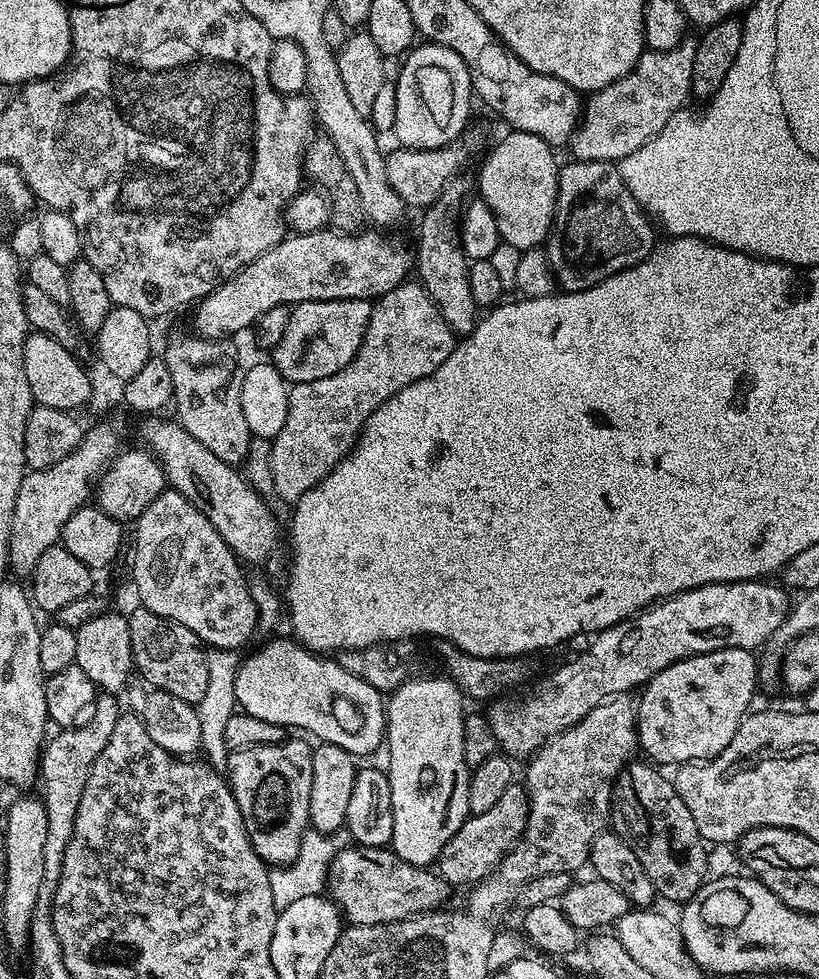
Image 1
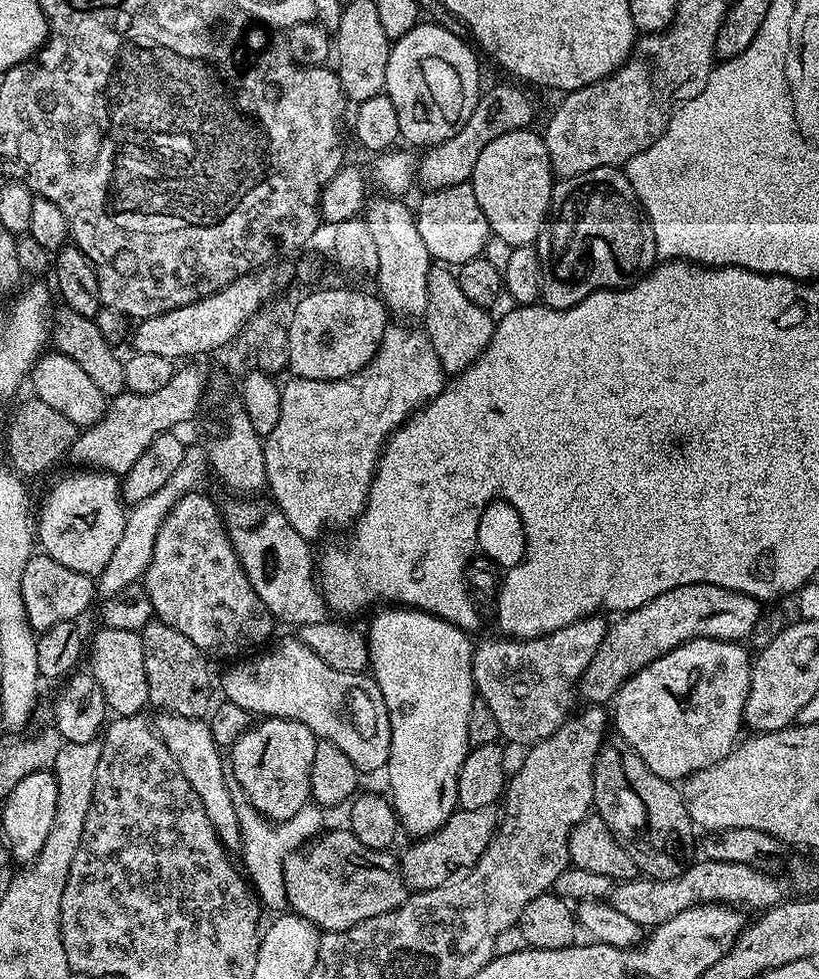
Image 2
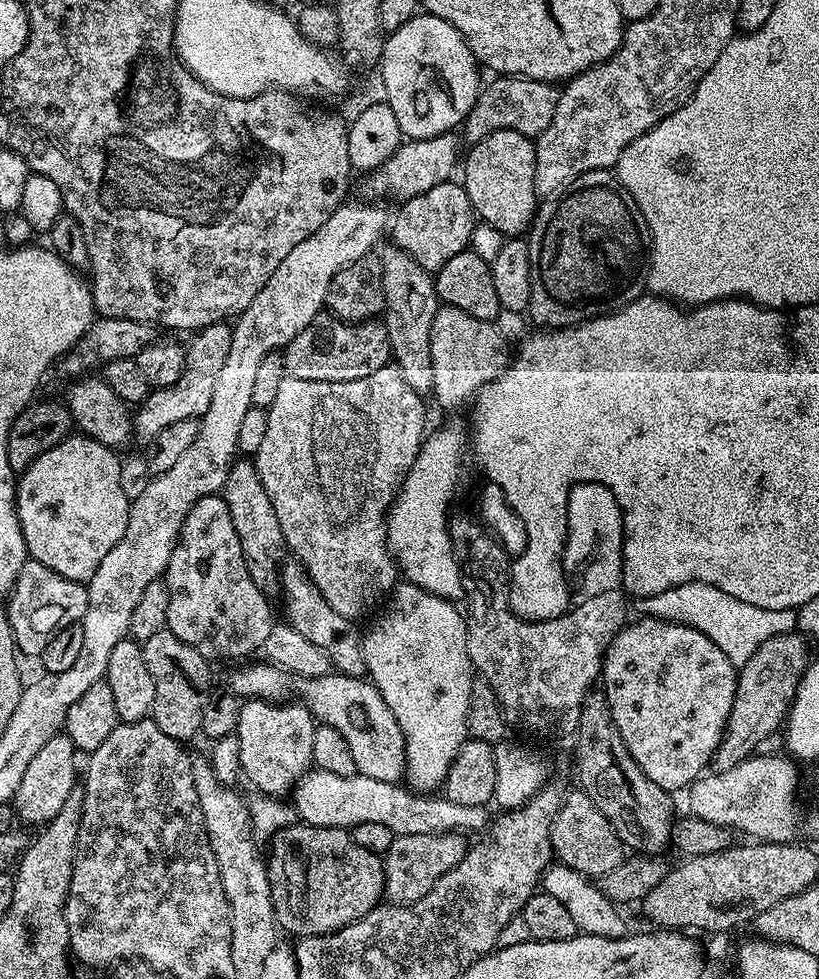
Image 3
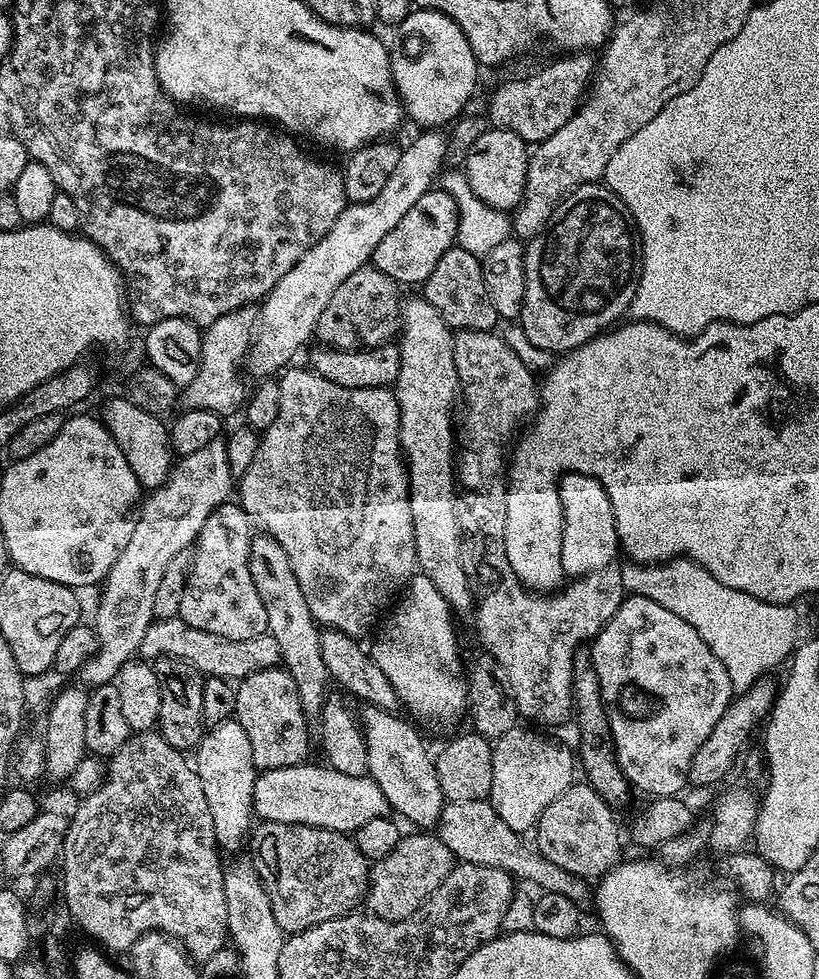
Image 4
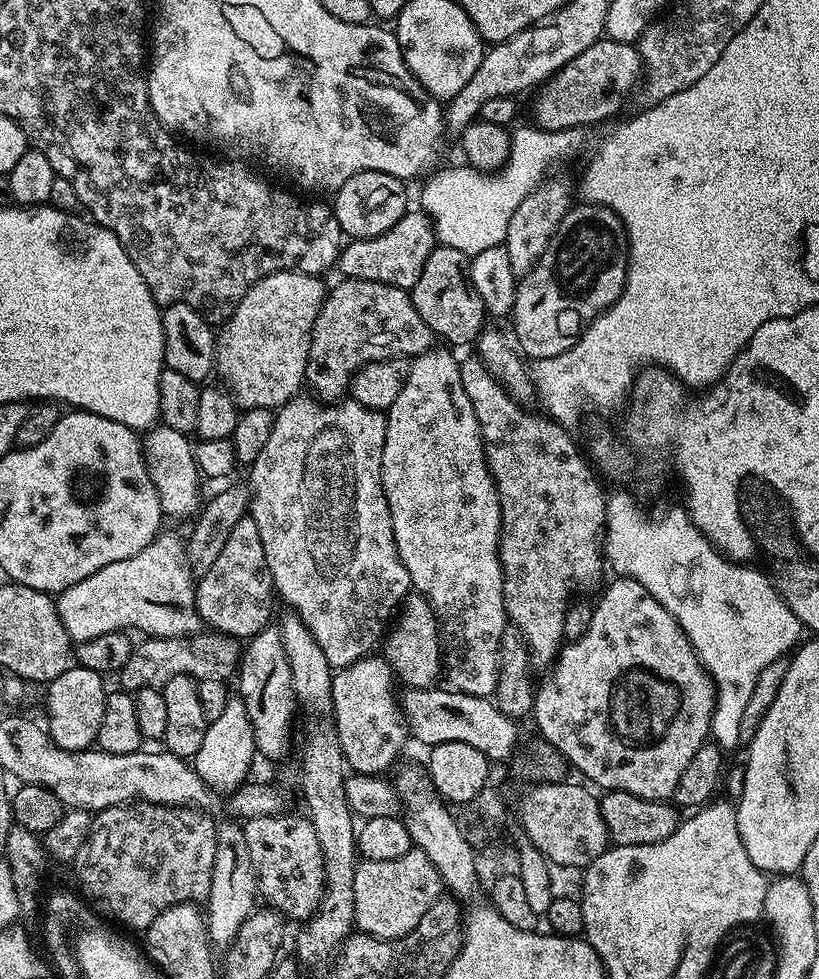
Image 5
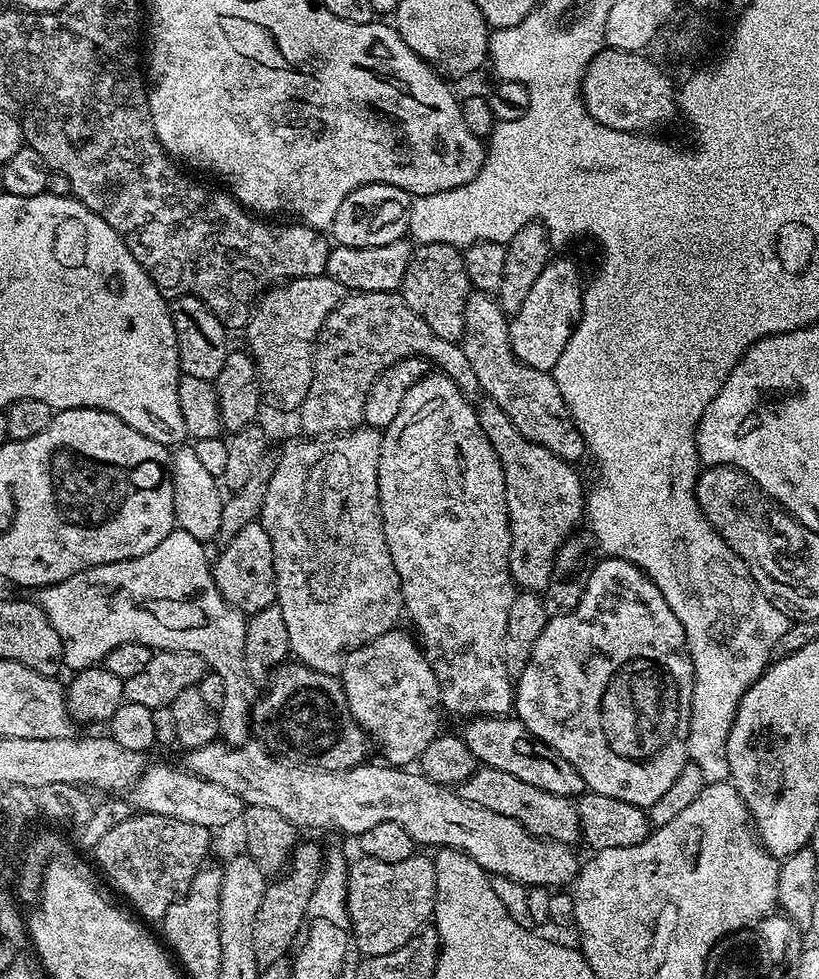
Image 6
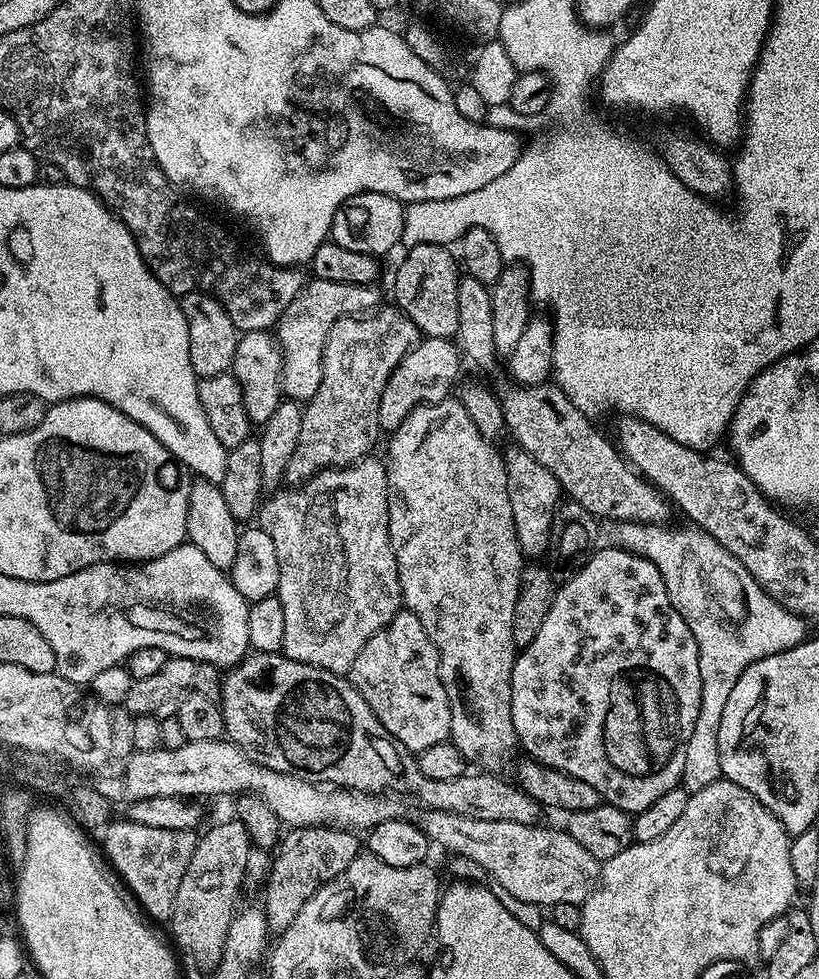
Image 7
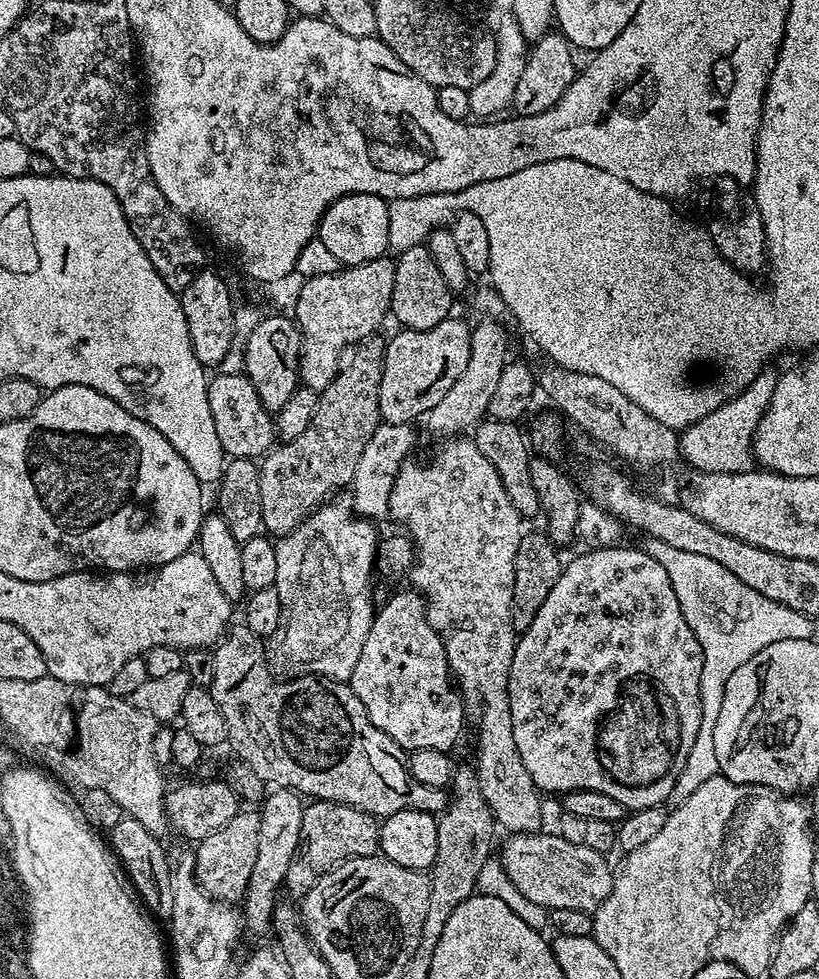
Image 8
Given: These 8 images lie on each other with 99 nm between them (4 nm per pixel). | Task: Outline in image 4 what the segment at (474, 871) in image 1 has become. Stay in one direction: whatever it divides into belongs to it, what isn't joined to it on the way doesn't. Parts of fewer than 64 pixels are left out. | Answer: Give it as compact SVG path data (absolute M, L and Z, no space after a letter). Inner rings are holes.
M428 830L413 831L413 836L401 835L398 846L386 854L386 858L371 865L368 877L367 911L383 920L405 920L421 908L424 901L454 867L452 851L440 841L439 835Z

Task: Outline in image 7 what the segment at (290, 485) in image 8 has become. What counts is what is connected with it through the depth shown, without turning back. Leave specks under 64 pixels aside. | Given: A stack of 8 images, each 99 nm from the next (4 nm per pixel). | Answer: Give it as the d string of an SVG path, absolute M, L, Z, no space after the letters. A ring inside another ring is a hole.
M395 306L377 307L375 310L367 314L357 314L354 316L343 316L338 318L338 322L334 322L334 326L330 326L330 334L326 334L326 346L322 354L322 382L318 382L318 394L314 394L314 398L310 398L303 405L304 413L302 414L302 434L298 434L298 446L294 446L294 454L290 458L290 462L286 466L283 479L292 484L292 486L303 485L305 480L322 471L323 468L343 468L350 466L356 460L361 460L363 456L369 455L373 451L372 448L376 444L376 439L382 436L380 423L378 422L378 402L382 398L382 390L386 386L386 382L390 378L390 374L398 366L398 362L402 362L402 358L411 348L415 348L420 343L422 337L420 332L414 326L414 322L410 322L410 318L404 312Z

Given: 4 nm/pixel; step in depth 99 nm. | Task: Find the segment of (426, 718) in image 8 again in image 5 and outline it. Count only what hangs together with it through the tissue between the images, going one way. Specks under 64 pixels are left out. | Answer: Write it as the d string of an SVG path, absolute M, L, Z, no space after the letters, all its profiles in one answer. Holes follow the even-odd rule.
M380 654L363 656L350 666L335 669L332 674L338 742L349 769L361 776L387 773L387 768L399 758L404 739L407 741L410 736L397 693L392 693L392 680L392 665Z

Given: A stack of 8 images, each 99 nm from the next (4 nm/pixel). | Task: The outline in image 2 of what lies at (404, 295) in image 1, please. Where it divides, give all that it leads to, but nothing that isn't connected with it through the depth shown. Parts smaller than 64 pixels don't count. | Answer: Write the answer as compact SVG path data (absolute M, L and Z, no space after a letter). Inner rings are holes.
M388 327L382 334L375 358L358 374L345 380L302 380L292 378L280 390L280 413L274 430L263 437L266 458L266 485L271 499L286 514L286 522L310 542L316 542L320 532L331 524L355 525L368 501L368 488L376 464L388 437L416 411L432 400L446 383L444 367L434 354L430 338L420 330L407 332L404 328Z

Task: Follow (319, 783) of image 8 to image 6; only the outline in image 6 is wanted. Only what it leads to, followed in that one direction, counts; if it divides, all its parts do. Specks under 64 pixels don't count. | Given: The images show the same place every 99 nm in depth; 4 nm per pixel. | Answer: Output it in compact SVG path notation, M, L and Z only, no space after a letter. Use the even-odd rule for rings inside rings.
M285 662L271 673L268 682L268 693L265 696L263 693L252 705L252 723L255 731L257 733L260 731L259 739L273 753L326 772L341 772L365 763L366 734L362 726L358 726L354 714L350 714L344 685L336 676L322 674L299 662ZM483 766L477 767L470 779L458 785L458 791L463 800L469 800L474 806L514 818L514 822L521 824L532 836L543 836L545 840L573 846L581 843L582 821L577 801L573 797L538 790L538 786L530 786L530 782L514 778L514 774L502 774L502 770Z

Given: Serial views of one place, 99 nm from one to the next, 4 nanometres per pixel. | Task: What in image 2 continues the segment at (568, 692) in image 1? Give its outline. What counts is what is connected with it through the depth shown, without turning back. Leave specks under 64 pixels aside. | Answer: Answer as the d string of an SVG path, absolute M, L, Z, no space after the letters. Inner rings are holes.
M691 584L690 586L678 586L674 590L666 590L666 594L658 594L650 602L638 606L633 612L623 613L619 618L613 619L608 625L608 633L604 635L602 646L598 654L586 666L582 678L578 682L579 695L584 695L588 702L595 702L604 706L615 697L616 692L638 670L650 666L662 654L670 654L678 646L682 646L691 640L730 640L733 642L747 641L747 636L756 628L760 620L761 601L750 598L741 592L735 592L729 588L719 588L713 584Z

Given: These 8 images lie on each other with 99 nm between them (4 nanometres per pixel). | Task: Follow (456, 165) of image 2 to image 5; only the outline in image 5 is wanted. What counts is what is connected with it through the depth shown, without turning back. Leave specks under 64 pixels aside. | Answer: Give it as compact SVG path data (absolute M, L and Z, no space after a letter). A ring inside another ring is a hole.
M601 38L594 46L586 46L539 89L536 100L536 120L547 132L584 130L587 124L600 124L608 120L624 104L632 87L642 80L640 50L635 43Z

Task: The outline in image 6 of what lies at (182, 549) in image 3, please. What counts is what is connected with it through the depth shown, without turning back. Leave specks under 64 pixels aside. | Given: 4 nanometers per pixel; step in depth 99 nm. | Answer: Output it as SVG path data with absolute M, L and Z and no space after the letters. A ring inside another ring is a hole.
M259 522L242 526L238 534L219 549L220 557L212 564L212 577L222 598L245 614L266 610L276 603L276 575L274 574L274 550L270 546L270 534Z

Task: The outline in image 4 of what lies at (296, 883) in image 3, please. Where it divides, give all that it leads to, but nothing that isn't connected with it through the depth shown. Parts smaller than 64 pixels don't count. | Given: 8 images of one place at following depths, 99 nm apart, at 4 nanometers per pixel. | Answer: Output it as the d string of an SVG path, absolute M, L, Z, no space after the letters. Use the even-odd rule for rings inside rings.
M260 822L251 829L252 856L250 863L264 884L269 896L270 909L284 934L304 932L310 926L336 920L340 916L355 913L368 895L370 861L361 854L351 835L331 832L325 828L312 828L308 824L287 824L286 822Z

